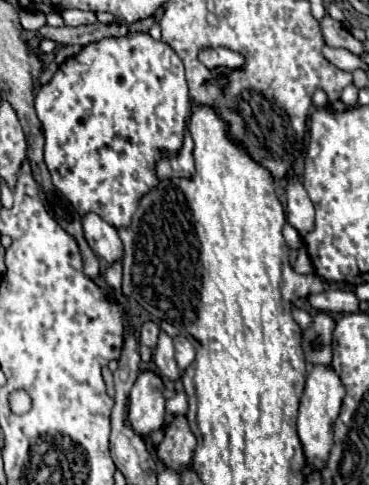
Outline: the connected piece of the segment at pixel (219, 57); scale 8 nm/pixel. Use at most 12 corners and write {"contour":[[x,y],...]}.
{"contour":[[209,47],[199,53],[207,69],[223,69],[221,91],[229,73],[245,67],[245,57],[225,47]]}

